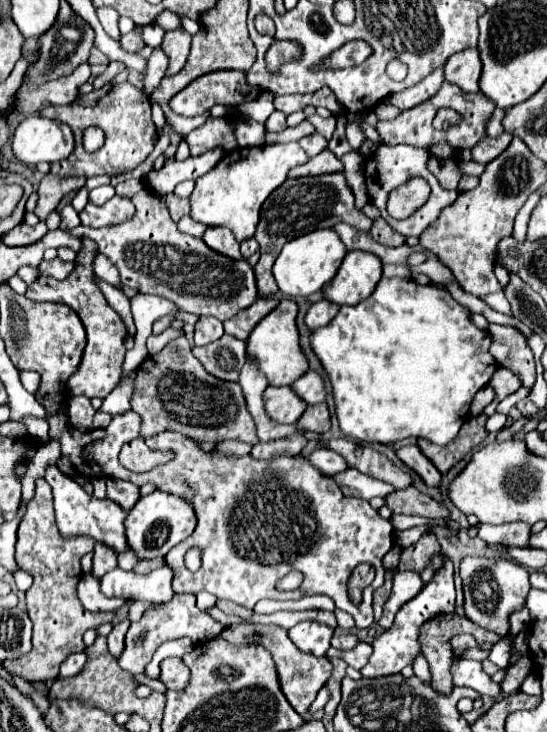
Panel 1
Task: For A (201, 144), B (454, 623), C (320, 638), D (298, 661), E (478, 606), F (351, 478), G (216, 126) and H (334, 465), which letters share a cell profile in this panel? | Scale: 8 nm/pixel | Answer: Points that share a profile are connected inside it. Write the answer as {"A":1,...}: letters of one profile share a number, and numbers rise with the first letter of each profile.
{"A":1,"B":2,"C":3,"D":4,"E":5,"F":6,"G":1,"H":7}

